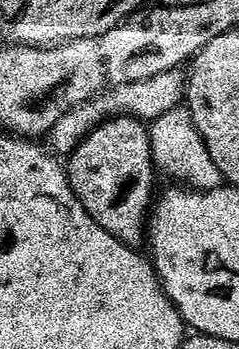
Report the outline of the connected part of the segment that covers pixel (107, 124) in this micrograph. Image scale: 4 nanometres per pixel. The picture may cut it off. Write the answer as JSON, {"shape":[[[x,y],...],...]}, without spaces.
{"shape":[[[131,115],[103,119],[79,141],[64,163],[66,180],[84,209],[112,237],[137,248],[148,227],[148,208],[155,202],[156,168],[150,157],[147,124]]]}

